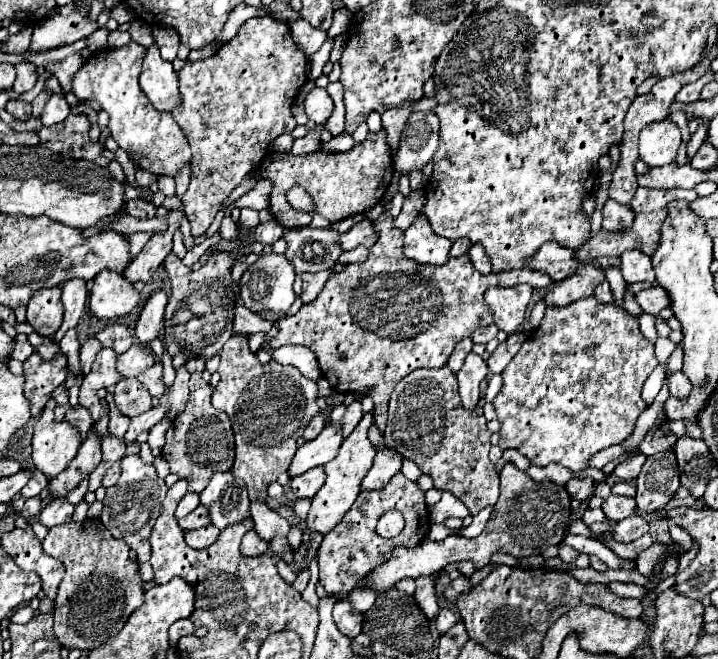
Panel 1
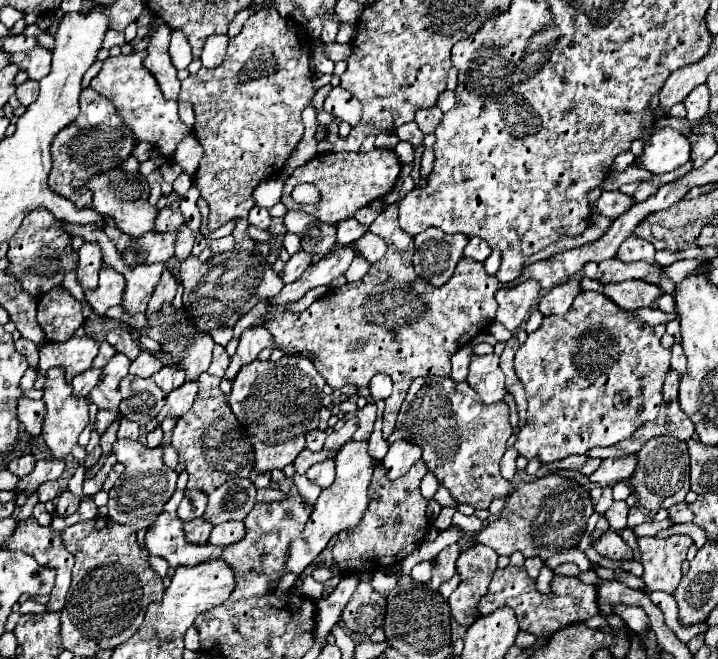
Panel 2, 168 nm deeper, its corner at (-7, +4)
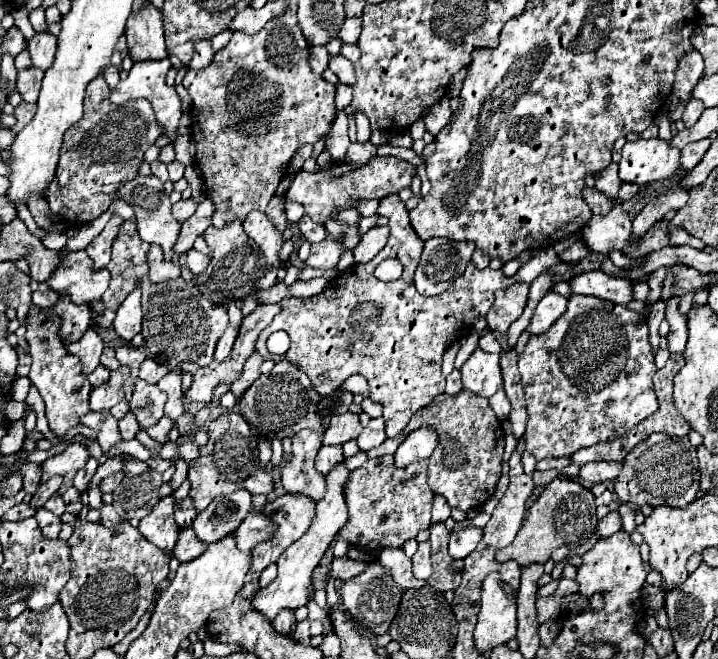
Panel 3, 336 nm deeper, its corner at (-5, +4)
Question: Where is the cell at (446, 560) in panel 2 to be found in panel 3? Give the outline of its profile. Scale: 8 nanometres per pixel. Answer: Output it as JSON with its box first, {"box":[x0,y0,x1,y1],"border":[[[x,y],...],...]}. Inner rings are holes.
{"box":[448,526,484,558],"border":[[[468,526],[468,528],[462,528],[460,532],[454,532],[450,538],[450,548],[448,548],[450,556],[452,558],[466,558],[476,548],[482,534],[484,534],[484,530],[474,528],[474,526]]]}

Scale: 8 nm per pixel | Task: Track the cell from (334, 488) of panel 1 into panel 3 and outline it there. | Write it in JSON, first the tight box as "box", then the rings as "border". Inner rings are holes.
{"box":[252,464,350,622],"border":[[[338,464],[332,468],[332,472],[326,476],[326,494],[316,504],[316,514],[312,518],[310,528],[306,530],[306,534],[300,540],[296,540],[292,546],[288,546],[284,550],[284,554],[280,556],[280,560],[276,562],[278,564],[276,582],[268,584],[266,588],[260,588],[260,592],[254,596],[252,608],[262,612],[270,622],[274,622],[278,612],[284,608],[296,610],[296,608],[308,604],[310,586],[312,586],[312,572],[320,564],[320,558],[324,556],[324,552],[330,546],[330,542],[334,540],[334,536],[348,522],[348,510],[346,510],[346,500],[344,500],[344,490],[342,490],[348,474],[350,474],[350,470],[346,470],[344,464]]]}

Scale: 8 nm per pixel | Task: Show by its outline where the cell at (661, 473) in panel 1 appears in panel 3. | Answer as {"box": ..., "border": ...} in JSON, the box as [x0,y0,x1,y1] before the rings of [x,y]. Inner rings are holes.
{"box":[614,432,700,508],"border":[[[664,432],[650,434],[624,458],[624,468],[614,482],[614,494],[624,504],[636,506],[660,506],[668,504],[674,508],[684,508],[696,498],[700,488],[698,478],[698,458],[696,446],[690,444],[688,436],[668,436]]]}

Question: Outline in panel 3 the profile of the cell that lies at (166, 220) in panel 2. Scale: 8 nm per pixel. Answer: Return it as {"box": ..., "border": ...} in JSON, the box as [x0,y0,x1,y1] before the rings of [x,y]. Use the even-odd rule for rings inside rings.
{"box":[172,198,196,222],"border":[[[188,198],[188,200],[180,200],[180,202],[176,202],[174,206],[172,206],[172,214],[174,214],[174,218],[176,220],[180,220],[180,222],[184,222],[184,220],[188,220],[194,212],[196,212],[196,200],[194,198]]]}

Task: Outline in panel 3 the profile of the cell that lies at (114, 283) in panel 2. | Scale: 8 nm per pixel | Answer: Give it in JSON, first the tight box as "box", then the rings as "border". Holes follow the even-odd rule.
{"box":[46,252,110,304],"border":[[[58,252],[60,264],[46,280],[46,284],[60,296],[70,296],[74,304],[92,304],[100,300],[110,284],[110,272],[106,268],[92,268],[86,252]]]}

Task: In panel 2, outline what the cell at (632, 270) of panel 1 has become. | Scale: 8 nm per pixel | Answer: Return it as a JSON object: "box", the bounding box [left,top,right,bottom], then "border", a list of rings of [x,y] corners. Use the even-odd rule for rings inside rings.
{"box":[616,238,656,264],"border":[[[626,238],[626,240],[620,244],[618,252],[616,252],[616,256],[618,256],[620,260],[624,260],[624,262],[644,260],[644,262],[648,262],[648,264],[654,264],[654,262],[656,262],[656,260],[654,260],[654,254],[656,254],[654,246],[652,246],[650,242],[646,242],[646,240],[642,240],[642,238]]]}

